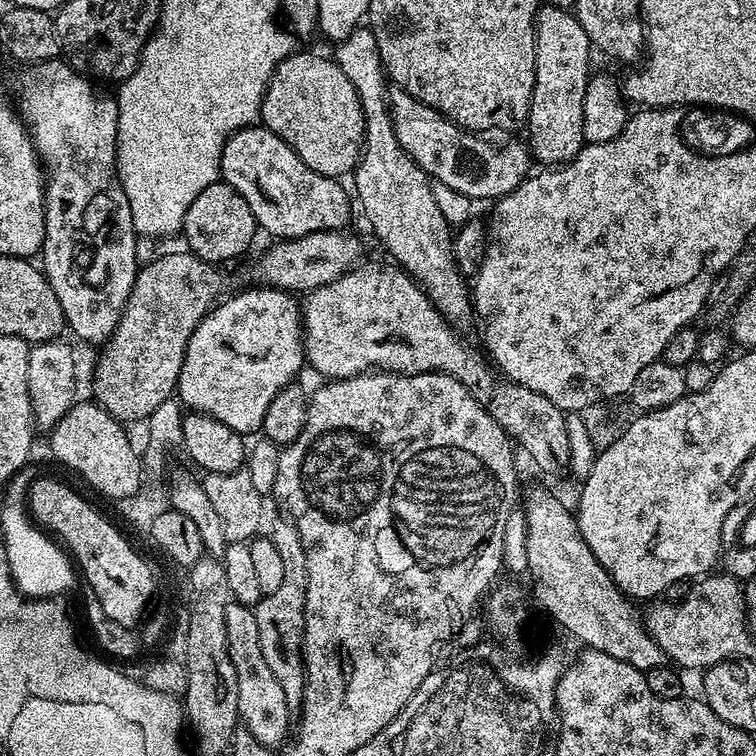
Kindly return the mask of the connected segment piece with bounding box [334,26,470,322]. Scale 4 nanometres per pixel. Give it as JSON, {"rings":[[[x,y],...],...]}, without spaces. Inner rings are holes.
{"rings":[[[361,26],[345,40],[339,41],[335,48],[335,62],[353,83],[365,118],[363,152],[354,169],[355,199],[358,204],[360,199],[373,234],[397,260],[393,261],[424,289],[441,316],[457,322],[467,312],[469,315],[470,288],[467,283],[464,285],[464,280],[456,269],[458,256],[457,253],[456,256],[452,253],[454,236],[453,233],[452,236],[448,233],[451,232],[450,225],[442,210],[438,210],[438,202],[434,202],[432,180],[420,169],[418,162],[414,162],[414,158],[402,150],[398,134],[394,132],[392,113],[388,111],[390,84],[386,79],[384,63],[380,60],[376,35],[371,27]]]}

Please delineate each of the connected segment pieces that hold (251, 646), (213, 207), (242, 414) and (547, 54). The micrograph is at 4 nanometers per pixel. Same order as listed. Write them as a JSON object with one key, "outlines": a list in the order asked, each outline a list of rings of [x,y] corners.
{"outlines":[[[[229,604],[226,610],[226,642],[237,675],[239,723],[248,727],[247,735],[262,746],[279,749],[290,736],[290,709],[286,694],[282,694],[282,686],[278,686],[278,678],[274,678],[270,666],[266,666],[266,654],[262,654],[262,642],[258,642],[258,618],[249,605]]],[[[217,182],[206,186],[186,210],[182,237],[187,251],[203,260],[205,264],[220,266],[223,260],[232,260],[240,256],[252,244],[258,233],[258,225],[246,198],[238,194],[227,182]]],[[[252,286],[249,292],[240,292],[237,296],[232,296],[228,301],[226,300],[227,299],[213,308],[212,311],[204,317],[204,321],[194,330],[194,334],[190,338],[190,342],[186,348],[186,358],[182,362],[182,374],[180,375],[180,380],[176,383],[176,392],[178,393],[180,404],[193,413],[212,416],[218,422],[230,426],[230,430],[241,434],[249,434],[248,432],[259,433],[261,429],[263,429],[266,412],[270,410],[270,402],[274,402],[276,395],[278,395],[287,384],[291,384],[297,379],[296,375],[299,374],[300,367],[305,367],[306,357],[304,355],[302,308],[293,293],[284,292],[281,288],[270,288],[267,286]]],[[[551,2],[545,3],[536,14],[536,81],[530,98],[528,115],[528,136],[532,139],[530,152],[544,166],[559,166],[573,160],[586,141],[584,139],[584,99],[586,86],[590,79],[588,72],[588,52],[590,45],[586,30],[578,22],[578,18],[567,8],[559,8]]]]}

